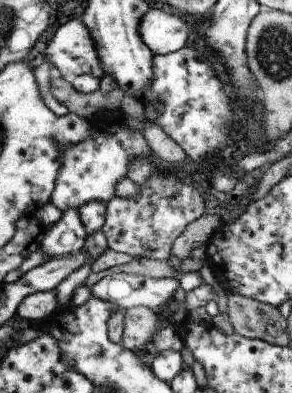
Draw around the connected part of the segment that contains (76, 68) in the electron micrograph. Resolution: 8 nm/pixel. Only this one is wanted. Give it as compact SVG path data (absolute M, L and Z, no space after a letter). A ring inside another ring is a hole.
M74 18L58 28L46 48L45 60L55 67L57 73L92 74L102 79L105 73L98 53L86 24Z

